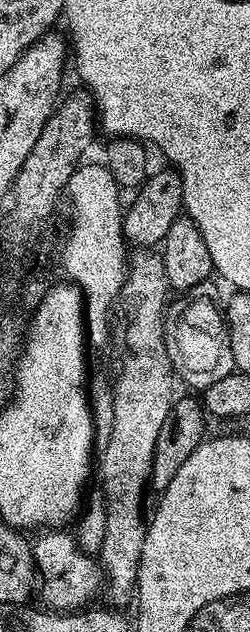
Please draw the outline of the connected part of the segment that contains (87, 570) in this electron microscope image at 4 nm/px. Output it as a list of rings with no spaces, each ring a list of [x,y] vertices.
[[[50,528],[45,532],[39,533],[38,539],[33,539],[33,559],[37,566],[37,577],[40,579],[40,592],[42,588],[42,598],[47,602],[49,609],[54,612],[74,612],[79,608],[85,607],[94,597],[99,597],[100,591],[104,586],[104,571],[97,557],[85,554],[77,542],[75,535],[68,532],[65,534],[65,529]]]

